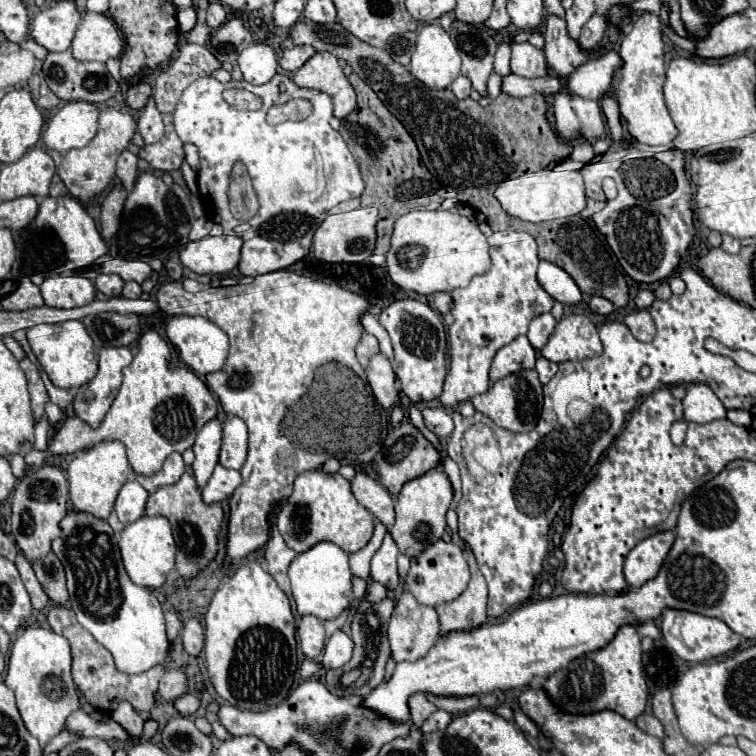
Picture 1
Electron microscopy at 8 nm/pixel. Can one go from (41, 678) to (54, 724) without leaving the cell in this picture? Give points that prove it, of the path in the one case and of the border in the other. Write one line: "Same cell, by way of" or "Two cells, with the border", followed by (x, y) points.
Same cell, by way of (34, 701)

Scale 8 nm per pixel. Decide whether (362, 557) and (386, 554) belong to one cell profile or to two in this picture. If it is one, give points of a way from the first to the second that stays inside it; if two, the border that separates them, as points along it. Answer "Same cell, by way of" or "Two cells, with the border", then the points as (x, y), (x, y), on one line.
Two cells, with the border (370, 579), (370, 562), (372, 556), (376, 553), (376, 550), (380, 548), (384, 536), (386, 535), (386, 532), (388, 530)

